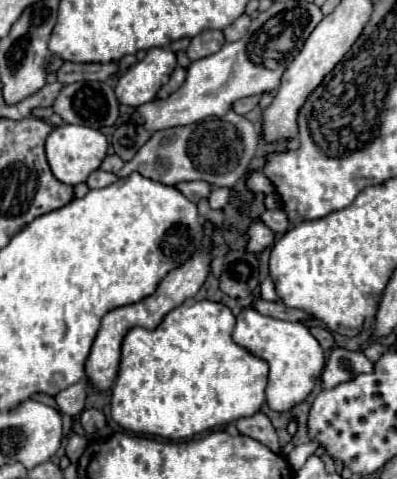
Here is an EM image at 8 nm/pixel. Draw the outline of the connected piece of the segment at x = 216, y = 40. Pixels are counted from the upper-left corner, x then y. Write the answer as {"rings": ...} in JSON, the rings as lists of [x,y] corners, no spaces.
{"rings":[[[205,30],[191,40],[191,44],[187,48],[187,56],[191,60],[199,60],[199,58],[215,54],[217,50],[221,50],[223,44],[225,44],[225,38],[223,38],[221,30]]]}

